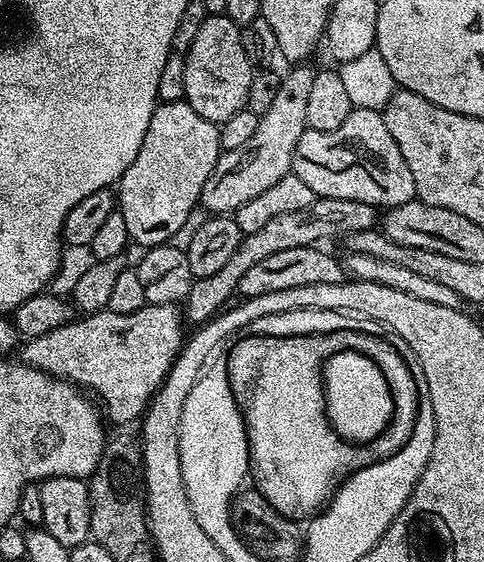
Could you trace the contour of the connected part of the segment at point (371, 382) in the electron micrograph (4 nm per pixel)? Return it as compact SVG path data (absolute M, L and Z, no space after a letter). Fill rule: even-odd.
M353 351L338 353L324 364L323 378L326 396L324 408L328 414L328 420L332 422L332 428L343 439L347 439L349 443L368 443L387 429L392 419L392 390L388 387L388 379L382 373L382 369L378 369L378 365L370 361L370 357Z

